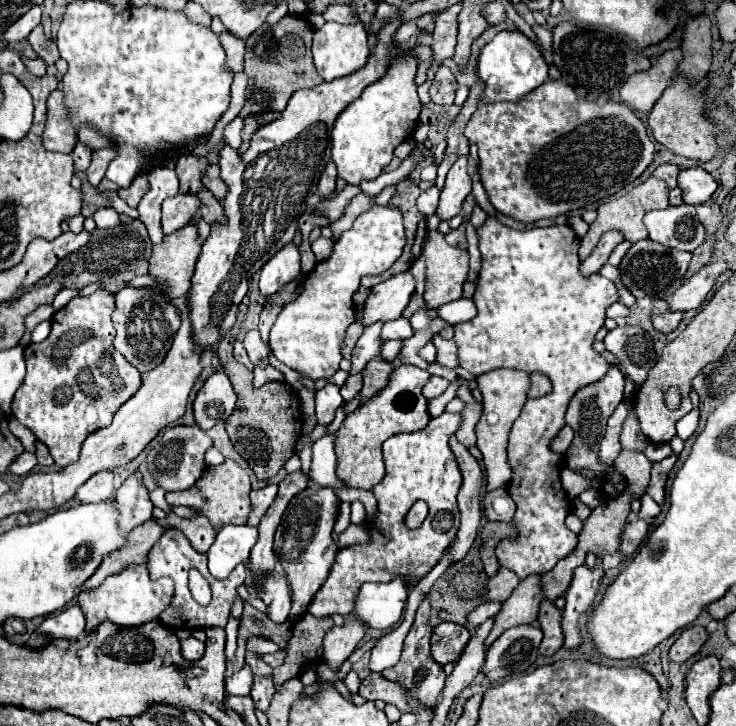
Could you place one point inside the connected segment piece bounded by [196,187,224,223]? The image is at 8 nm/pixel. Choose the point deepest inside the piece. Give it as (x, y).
(210, 209)

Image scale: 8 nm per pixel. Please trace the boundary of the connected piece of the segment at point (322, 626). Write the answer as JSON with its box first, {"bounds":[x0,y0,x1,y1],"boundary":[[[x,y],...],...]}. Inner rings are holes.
{"bounds":[274,613,334,687],"boundary":[[[310,613],[302,615],[296,621],[292,629],[292,637],[286,647],[286,661],[282,667],[274,671],[276,687],[280,687],[284,681],[292,677],[298,677],[300,669],[304,667],[304,661],[310,661],[310,663],[322,661],[322,639],[332,625],[334,625],[332,617],[316,619]]]}

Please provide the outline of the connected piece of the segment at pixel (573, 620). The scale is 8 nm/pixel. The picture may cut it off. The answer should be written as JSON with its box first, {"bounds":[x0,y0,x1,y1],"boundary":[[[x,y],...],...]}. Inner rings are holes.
{"bounds":[562,557,604,649],"boundary":[[[598,557],[596,567],[576,567],[572,583],[566,591],[566,607],[562,613],[562,631],[564,631],[564,647],[574,649],[580,645],[578,633],[578,617],[590,609],[594,603],[594,595],[598,591],[598,581],[604,575],[602,559]]]}

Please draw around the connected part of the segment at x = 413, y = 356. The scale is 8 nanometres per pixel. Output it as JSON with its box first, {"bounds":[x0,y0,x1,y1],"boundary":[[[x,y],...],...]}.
{"bounds":[398,317,446,369],"boundary":[[[434,317],[432,323],[426,329],[422,329],[420,333],[416,331],[410,339],[404,339],[402,341],[402,351],[400,351],[398,359],[402,363],[406,363],[406,365],[416,365],[420,369],[426,369],[428,363],[422,361],[422,358],[419,356],[419,351],[432,339],[432,335],[436,335],[442,327],[446,327],[446,323],[442,319],[438,319],[438,317]]]}

